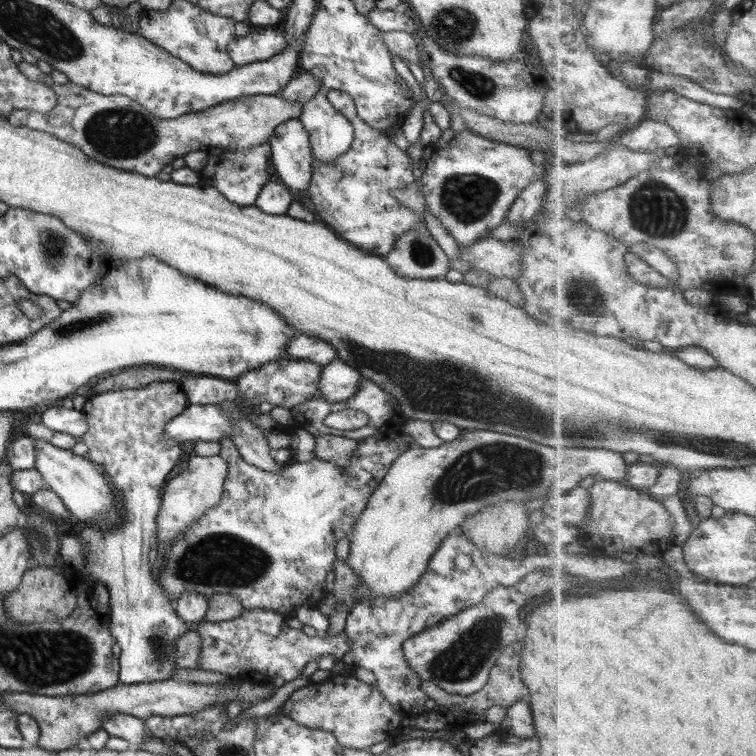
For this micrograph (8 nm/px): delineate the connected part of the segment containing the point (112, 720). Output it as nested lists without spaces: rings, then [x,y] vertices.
[[[112,714],[102,720],[102,726],[110,736],[115,736],[130,742],[134,749],[140,749],[140,746],[146,742],[150,736],[150,731],[143,719],[136,718],[130,714]]]

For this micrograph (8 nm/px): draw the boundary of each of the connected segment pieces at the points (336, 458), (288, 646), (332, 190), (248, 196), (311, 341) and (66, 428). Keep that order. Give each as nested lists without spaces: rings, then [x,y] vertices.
[[[341,435],[316,436],[314,454],[320,460],[332,462],[332,465],[346,466],[350,460],[350,452],[358,448],[358,441]]]
[[[243,610],[236,618],[222,622],[204,620],[193,628],[201,638],[199,666],[205,672],[220,672],[242,680],[260,678],[279,683],[302,676],[309,663],[327,655],[340,661],[351,649],[351,641],[344,631],[337,634],[307,636],[286,623],[286,616],[272,610]]]
[[[330,90],[327,92],[327,100],[352,123],[354,138],[350,149],[334,163],[322,165],[315,160],[309,192],[303,197],[304,203],[311,207],[319,221],[328,225],[340,238],[368,254],[384,257],[388,251],[394,248],[394,242],[402,233],[425,228],[417,227],[419,226],[419,217],[402,202],[398,202],[398,198],[395,196],[395,193],[414,184],[418,179],[418,173],[414,172],[412,160],[395,145],[389,133],[372,128],[358,116],[354,101],[349,94],[342,90]]]
[[[268,141],[246,148],[220,154],[216,164],[207,164],[201,175],[210,180],[210,187],[219,194],[237,204],[237,206],[255,206],[256,199],[262,188],[270,182],[268,166],[271,160],[271,147]]]
[[[297,333],[288,342],[282,358],[316,362],[323,367],[330,364],[335,358],[338,359],[338,353],[332,345],[322,339]]]
[[[49,404],[47,410],[40,416],[41,424],[55,432],[72,434],[77,438],[88,431],[89,425],[86,423],[86,416],[79,406],[68,409],[65,407]]]

